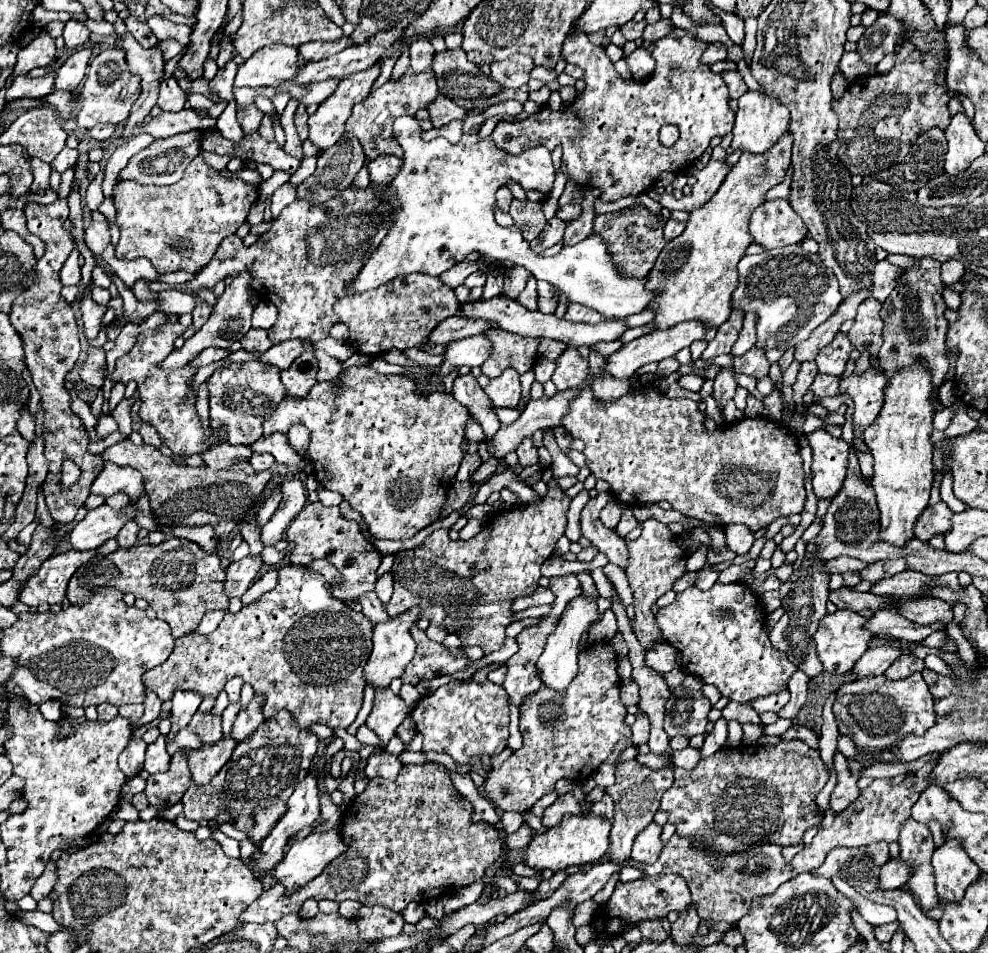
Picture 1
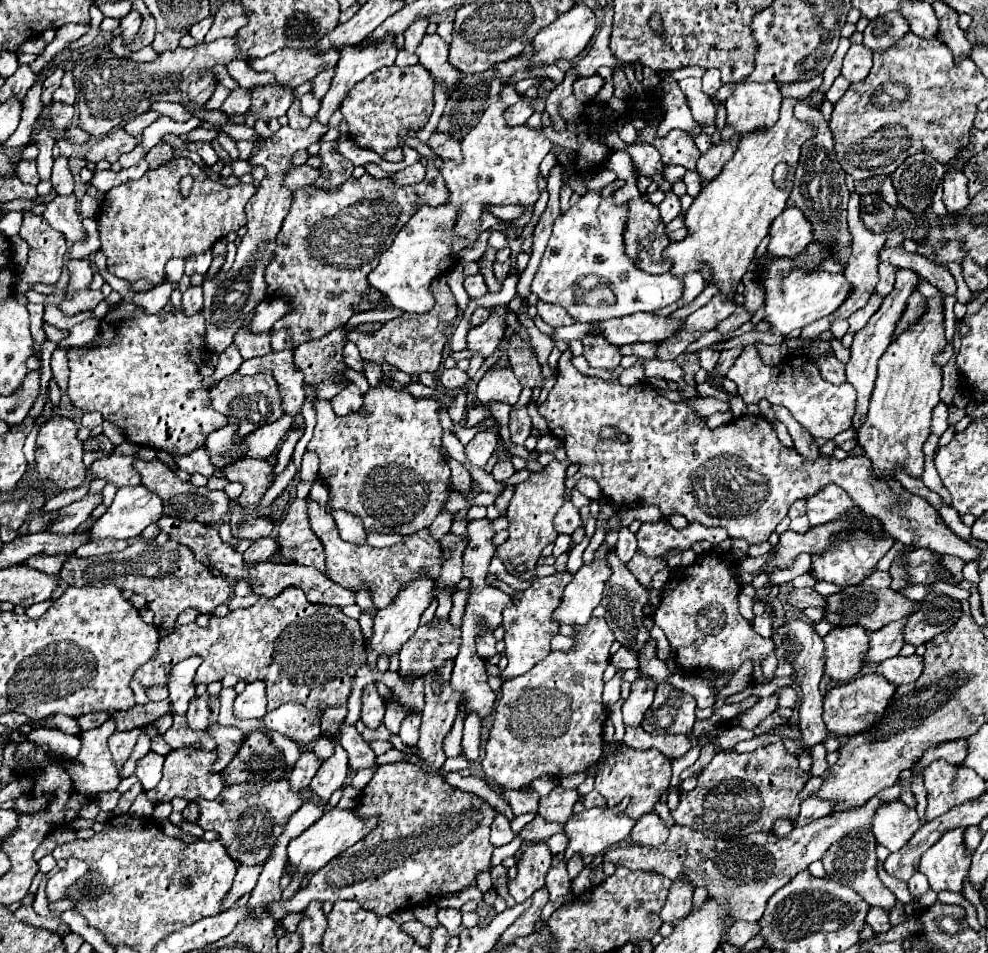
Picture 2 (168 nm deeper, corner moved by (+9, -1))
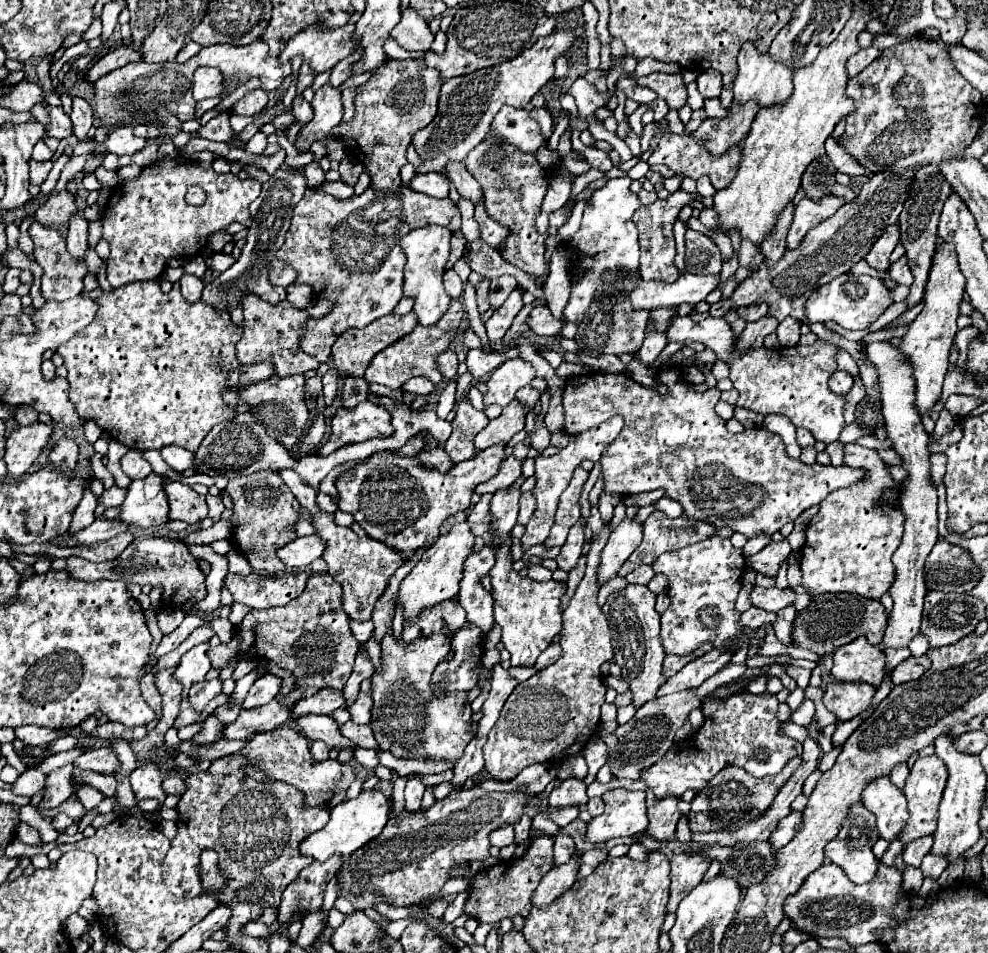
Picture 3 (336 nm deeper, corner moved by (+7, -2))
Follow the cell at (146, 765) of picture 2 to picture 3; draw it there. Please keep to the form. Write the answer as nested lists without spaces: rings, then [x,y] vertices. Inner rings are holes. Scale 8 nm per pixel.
[[[144,761],[130,773],[132,791],[136,795],[136,801],[144,799],[158,799],[164,801],[166,795],[162,795],[162,769],[156,761]]]

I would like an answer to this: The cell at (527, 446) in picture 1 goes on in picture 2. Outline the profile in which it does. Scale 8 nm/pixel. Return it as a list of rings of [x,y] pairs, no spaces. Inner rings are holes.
[[[526,406],[522,408],[514,408],[510,412],[510,434],[512,434],[512,442],[514,444],[524,444],[524,440],[530,436],[532,430],[532,420],[526,412]]]

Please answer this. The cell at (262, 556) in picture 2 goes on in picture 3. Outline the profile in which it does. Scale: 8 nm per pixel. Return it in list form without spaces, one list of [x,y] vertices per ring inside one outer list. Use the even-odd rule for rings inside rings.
[[[316,535],[296,537],[284,547],[278,547],[276,555],[290,571],[298,571],[298,569],[308,567],[314,559],[318,559],[322,555],[322,547],[324,543],[322,539],[316,539]]]

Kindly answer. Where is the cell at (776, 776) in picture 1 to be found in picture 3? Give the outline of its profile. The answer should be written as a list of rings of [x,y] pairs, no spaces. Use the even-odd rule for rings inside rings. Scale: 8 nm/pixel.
[[[794,757],[786,763],[786,767],[778,775],[768,775],[762,779],[756,779],[748,775],[744,769],[736,765],[726,765],[714,779],[698,791],[698,795],[692,799],[692,809],[690,809],[690,829],[696,833],[708,833],[708,831],[736,831],[756,819],[760,819],[766,809],[772,805],[776,799],[778,791],[782,785],[794,775],[794,771],[802,765],[800,757]]]

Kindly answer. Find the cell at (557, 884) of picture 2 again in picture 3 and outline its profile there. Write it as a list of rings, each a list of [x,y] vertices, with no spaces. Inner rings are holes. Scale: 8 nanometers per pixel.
[[[558,833],[554,837],[554,865],[564,865],[572,859],[572,853],[574,853],[574,841],[568,837],[568,835],[562,835]]]

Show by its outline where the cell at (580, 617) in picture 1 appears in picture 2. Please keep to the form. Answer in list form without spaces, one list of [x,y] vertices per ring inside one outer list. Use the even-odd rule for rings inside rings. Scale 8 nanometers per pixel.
[[[606,558],[592,560],[590,564],[582,564],[574,574],[574,580],[566,586],[560,608],[552,614],[560,624],[584,624],[590,620],[592,610],[602,600],[602,590],[606,580],[612,576],[608,570]]]

